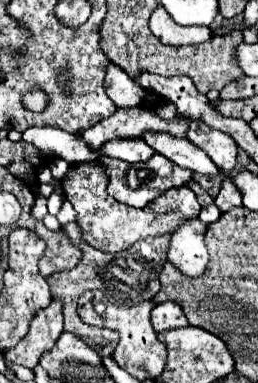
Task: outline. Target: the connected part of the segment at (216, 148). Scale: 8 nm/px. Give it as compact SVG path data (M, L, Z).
M191 124L187 138L195 146L199 146L221 170L229 172L235 168L239 146L235 144L235 140L231 140L231 136L225 136L223 132L213 130L207 124Z

